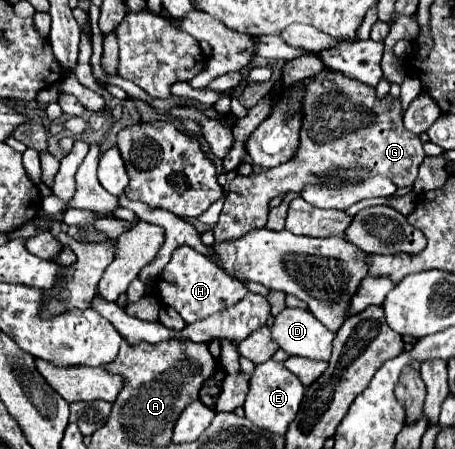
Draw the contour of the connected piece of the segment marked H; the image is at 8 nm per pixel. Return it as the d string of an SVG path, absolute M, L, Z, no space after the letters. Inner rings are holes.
M180 245L174 249L170 263L164 267L160 277L156 279L156 297L162 305L172 307L178 311L178 315L186 323L202 321L226 307L236 305L244 295L246 287L242 281L228 277L226 271L222 271L216 263L206 259L204 255L196 253L188 245Z

